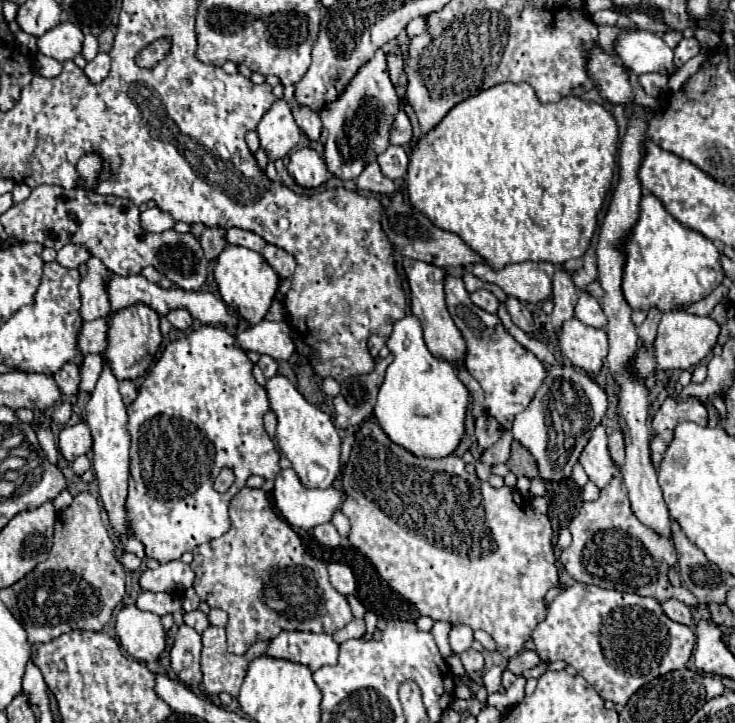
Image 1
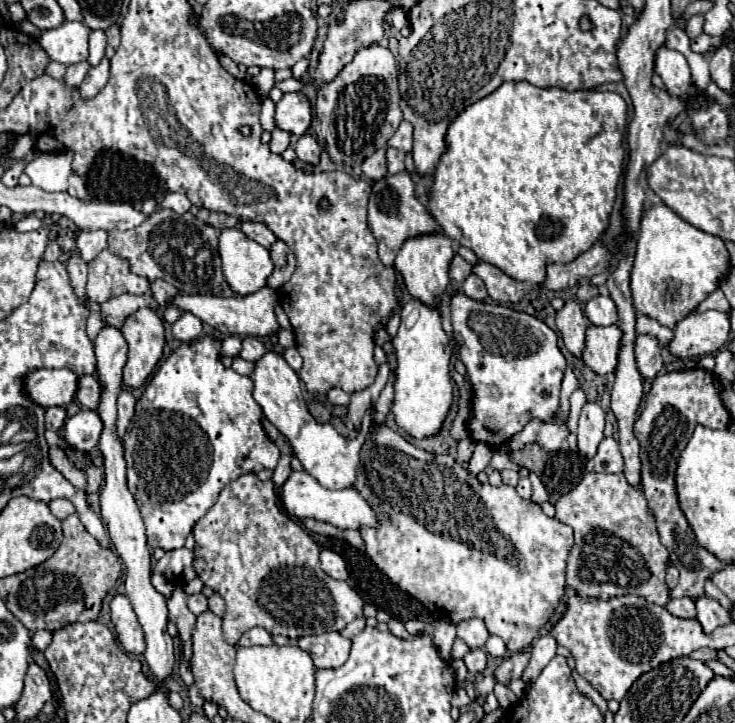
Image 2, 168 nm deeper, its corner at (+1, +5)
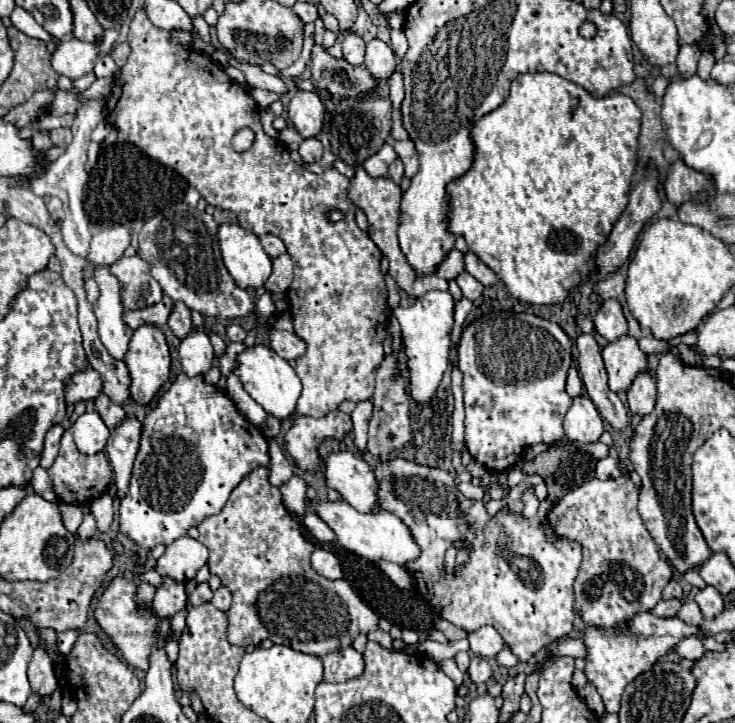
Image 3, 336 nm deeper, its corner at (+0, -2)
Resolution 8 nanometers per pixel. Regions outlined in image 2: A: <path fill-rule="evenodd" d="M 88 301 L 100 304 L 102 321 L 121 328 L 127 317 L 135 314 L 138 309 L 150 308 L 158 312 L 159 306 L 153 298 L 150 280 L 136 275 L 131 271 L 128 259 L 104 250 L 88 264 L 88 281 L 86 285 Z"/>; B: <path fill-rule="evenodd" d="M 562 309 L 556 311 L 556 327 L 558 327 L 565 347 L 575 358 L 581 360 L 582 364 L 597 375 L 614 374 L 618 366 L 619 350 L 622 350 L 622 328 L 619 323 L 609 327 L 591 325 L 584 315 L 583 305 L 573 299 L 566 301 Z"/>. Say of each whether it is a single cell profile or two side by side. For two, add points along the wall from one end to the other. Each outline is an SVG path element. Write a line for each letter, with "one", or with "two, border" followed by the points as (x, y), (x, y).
A: two, border (151, 294), (137, 295), (124, 292), (108, 298), (100, 304)
B: two, border (591, 325), (585, 332), (584, 350), (581, 360)

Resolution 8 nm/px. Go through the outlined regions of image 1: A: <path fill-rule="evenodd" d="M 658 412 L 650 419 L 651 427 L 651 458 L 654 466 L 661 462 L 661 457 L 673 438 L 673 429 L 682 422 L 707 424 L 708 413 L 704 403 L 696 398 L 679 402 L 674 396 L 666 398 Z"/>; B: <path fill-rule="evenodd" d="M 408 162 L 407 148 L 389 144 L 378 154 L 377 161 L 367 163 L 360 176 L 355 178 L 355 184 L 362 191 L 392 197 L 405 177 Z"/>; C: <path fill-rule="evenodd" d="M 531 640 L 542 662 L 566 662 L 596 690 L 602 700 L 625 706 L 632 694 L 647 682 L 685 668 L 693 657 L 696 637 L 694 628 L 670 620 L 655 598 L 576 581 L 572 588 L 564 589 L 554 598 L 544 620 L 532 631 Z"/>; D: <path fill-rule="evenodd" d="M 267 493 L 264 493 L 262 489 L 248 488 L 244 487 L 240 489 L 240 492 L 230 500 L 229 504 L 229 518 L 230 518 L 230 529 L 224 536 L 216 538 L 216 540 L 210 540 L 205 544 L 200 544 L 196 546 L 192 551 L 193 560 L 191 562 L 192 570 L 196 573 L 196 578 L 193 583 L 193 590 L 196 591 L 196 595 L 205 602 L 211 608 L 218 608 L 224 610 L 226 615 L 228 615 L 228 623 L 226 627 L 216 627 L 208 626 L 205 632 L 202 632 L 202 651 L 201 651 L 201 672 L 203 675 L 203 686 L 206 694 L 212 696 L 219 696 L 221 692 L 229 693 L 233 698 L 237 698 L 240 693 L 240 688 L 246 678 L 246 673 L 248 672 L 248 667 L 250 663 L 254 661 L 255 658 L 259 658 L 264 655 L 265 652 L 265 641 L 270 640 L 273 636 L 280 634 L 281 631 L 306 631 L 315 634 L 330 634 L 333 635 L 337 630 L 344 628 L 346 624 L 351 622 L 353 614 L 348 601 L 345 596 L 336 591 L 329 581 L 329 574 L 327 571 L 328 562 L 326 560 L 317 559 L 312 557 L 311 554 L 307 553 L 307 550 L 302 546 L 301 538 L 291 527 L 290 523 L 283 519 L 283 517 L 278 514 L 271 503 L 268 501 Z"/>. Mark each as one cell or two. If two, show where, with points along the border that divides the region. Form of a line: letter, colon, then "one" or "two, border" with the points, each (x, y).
A: one
B: two, border (377, 161), (379, 169), (397, 184)
C: one
D: two, border (225, 627), (226, 647), (232, 653), (241, 654), (256, 641), (264, 641)

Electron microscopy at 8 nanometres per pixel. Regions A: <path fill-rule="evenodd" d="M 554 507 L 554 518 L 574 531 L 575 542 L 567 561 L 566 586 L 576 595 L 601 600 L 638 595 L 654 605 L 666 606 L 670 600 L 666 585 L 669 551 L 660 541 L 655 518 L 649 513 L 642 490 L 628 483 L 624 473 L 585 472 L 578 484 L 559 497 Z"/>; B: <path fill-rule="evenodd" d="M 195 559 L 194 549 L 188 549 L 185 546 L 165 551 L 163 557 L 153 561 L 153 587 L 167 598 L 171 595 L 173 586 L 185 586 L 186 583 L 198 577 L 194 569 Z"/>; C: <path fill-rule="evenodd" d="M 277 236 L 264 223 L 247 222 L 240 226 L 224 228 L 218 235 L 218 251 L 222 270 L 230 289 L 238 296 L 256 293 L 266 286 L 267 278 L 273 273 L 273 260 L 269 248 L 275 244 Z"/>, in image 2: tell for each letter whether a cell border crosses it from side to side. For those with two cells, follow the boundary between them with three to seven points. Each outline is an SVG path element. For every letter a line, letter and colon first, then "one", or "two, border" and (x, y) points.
A: one
B: two, border (152, 572), (159, 572), (174, 585)
C: two, border (240, 226), (248, 236), (267, 250)

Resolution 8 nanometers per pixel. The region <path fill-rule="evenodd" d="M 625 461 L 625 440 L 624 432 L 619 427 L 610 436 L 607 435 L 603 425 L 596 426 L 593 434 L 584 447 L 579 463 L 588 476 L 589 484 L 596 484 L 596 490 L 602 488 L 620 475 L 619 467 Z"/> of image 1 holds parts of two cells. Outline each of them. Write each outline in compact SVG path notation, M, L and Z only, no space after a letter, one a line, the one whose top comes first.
M603 425L596 426L579 459L579 463L588 476L589 484L593 485L594 482L598 491L602 491L602 488L612 478L621 473L610 455L608 439L605 427Z
M621 427L610 434L608 448L610 449L610 455L615 460L616 466L622 467L625 461L625 440Z

